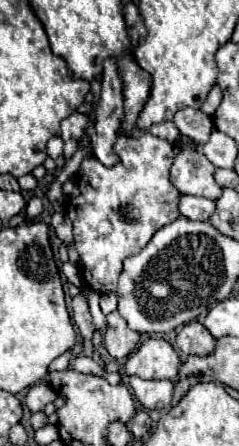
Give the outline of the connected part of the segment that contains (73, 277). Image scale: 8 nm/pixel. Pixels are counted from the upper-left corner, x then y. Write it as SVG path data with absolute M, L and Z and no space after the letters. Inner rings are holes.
M65 262L62 264L61 271L67 280L75 286L80 287L83 284L79 269L76 265L70 262Z

